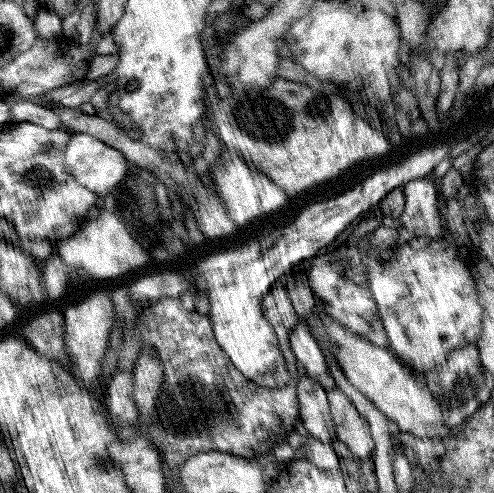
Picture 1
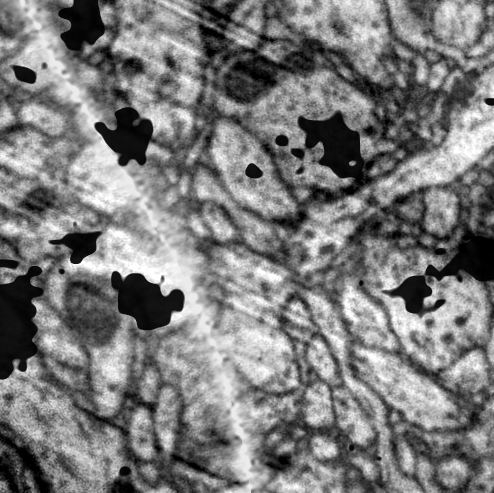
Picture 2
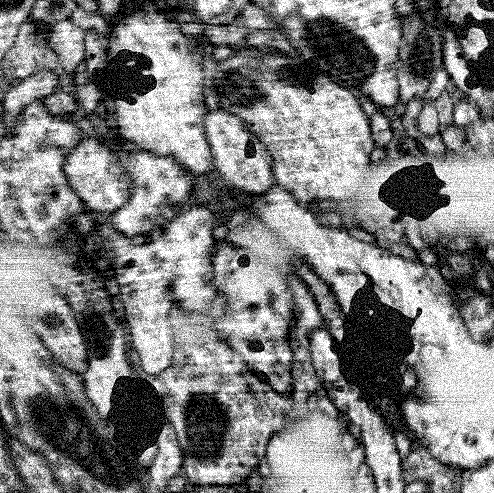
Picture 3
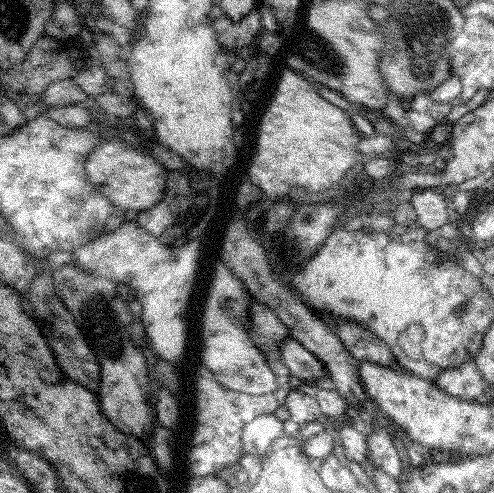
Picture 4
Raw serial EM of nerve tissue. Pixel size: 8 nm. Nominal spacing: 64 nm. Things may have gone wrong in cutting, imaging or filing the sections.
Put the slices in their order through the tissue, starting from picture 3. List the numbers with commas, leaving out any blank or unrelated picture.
3, 4, 2, 1

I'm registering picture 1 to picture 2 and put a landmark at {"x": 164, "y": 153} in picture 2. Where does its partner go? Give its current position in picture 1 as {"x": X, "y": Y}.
{"x": 162, "y": 164}

